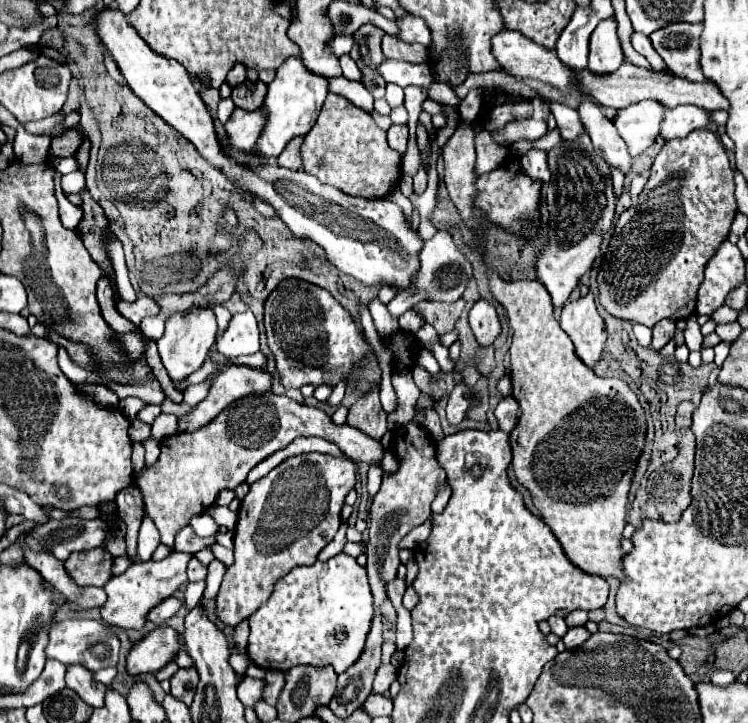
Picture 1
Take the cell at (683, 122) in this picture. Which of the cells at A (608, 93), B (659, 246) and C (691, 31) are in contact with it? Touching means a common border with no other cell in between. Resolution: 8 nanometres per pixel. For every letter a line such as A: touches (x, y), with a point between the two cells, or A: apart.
A: touches (692, 104)
B: touches (687, 134)
C: apart

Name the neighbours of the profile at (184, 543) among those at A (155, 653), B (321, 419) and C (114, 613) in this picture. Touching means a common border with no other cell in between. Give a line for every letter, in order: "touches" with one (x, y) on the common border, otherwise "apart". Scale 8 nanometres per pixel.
A: apart
B: touches (177, 533)
C: touches (184, 551)

